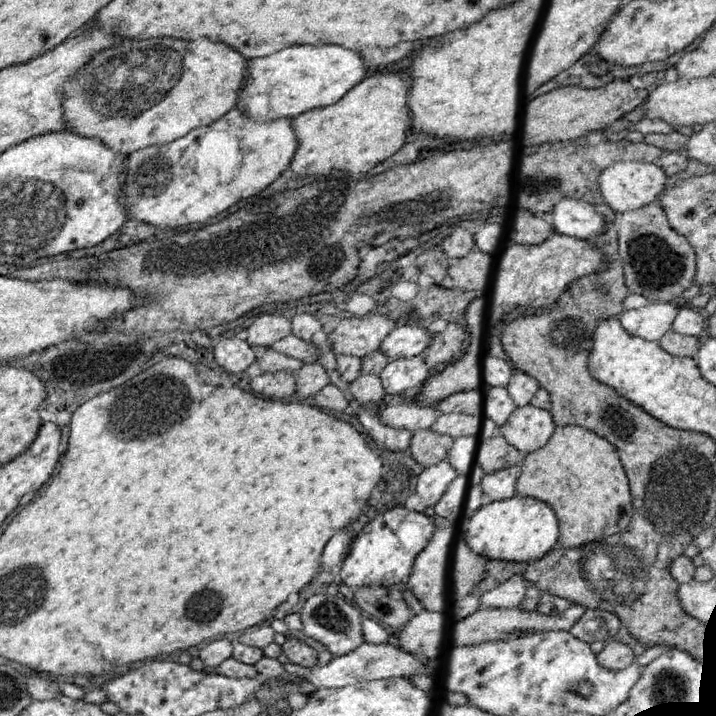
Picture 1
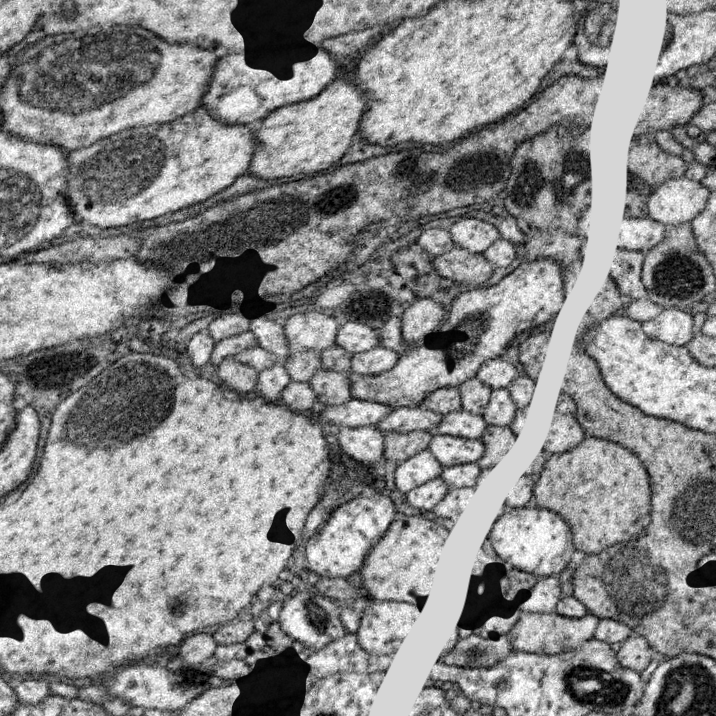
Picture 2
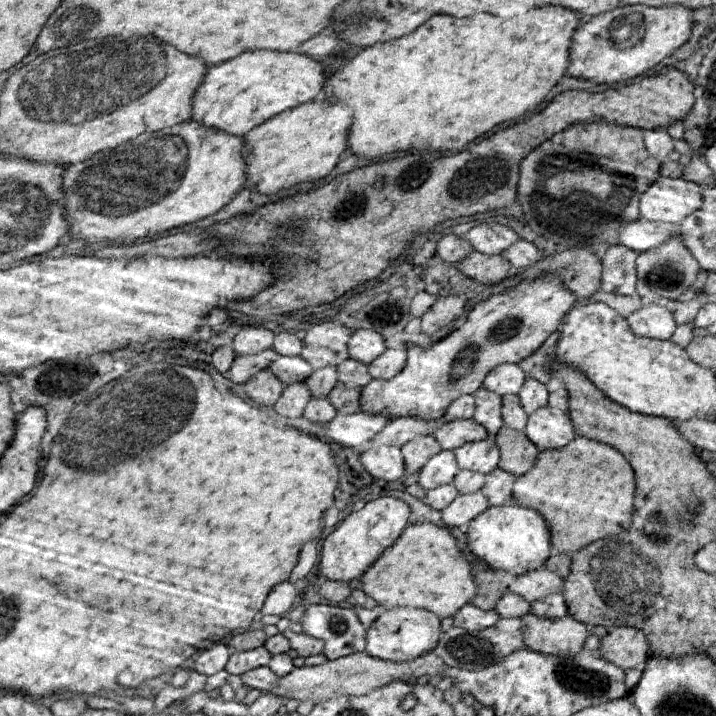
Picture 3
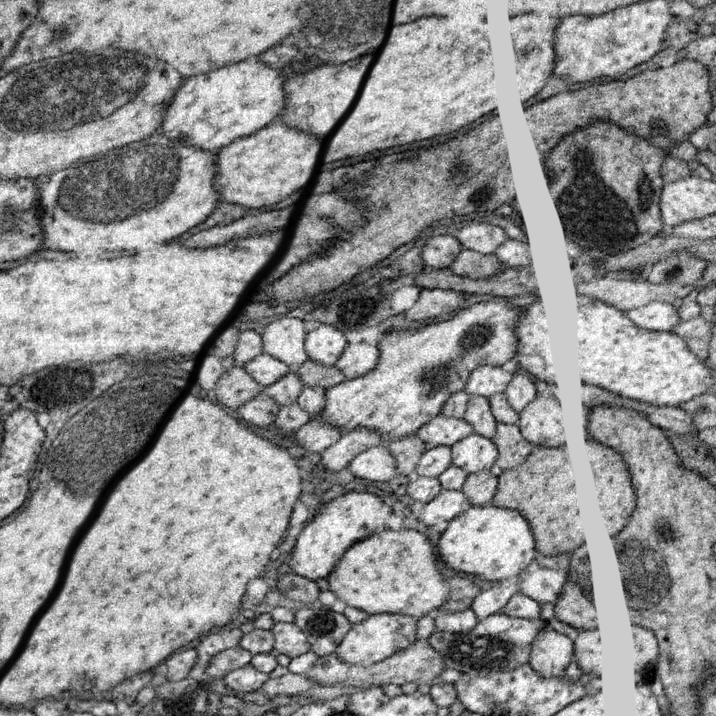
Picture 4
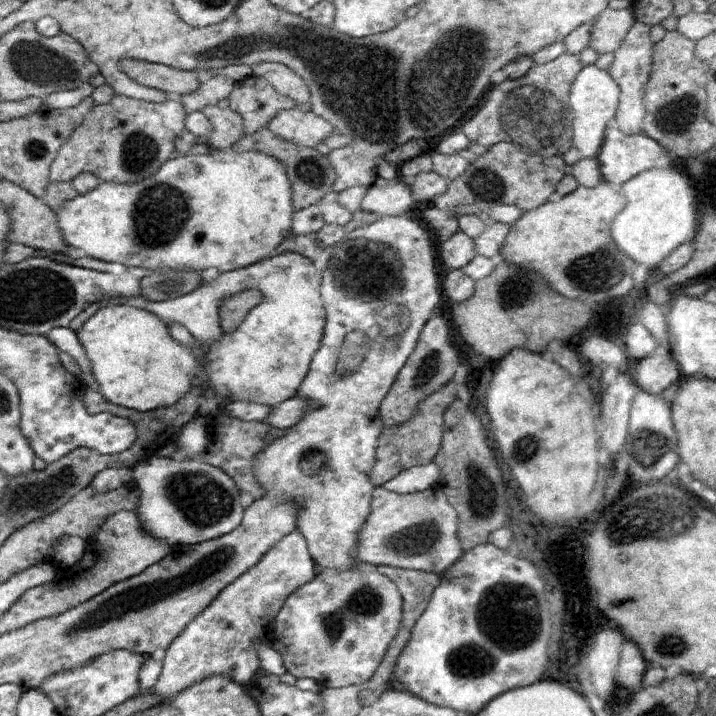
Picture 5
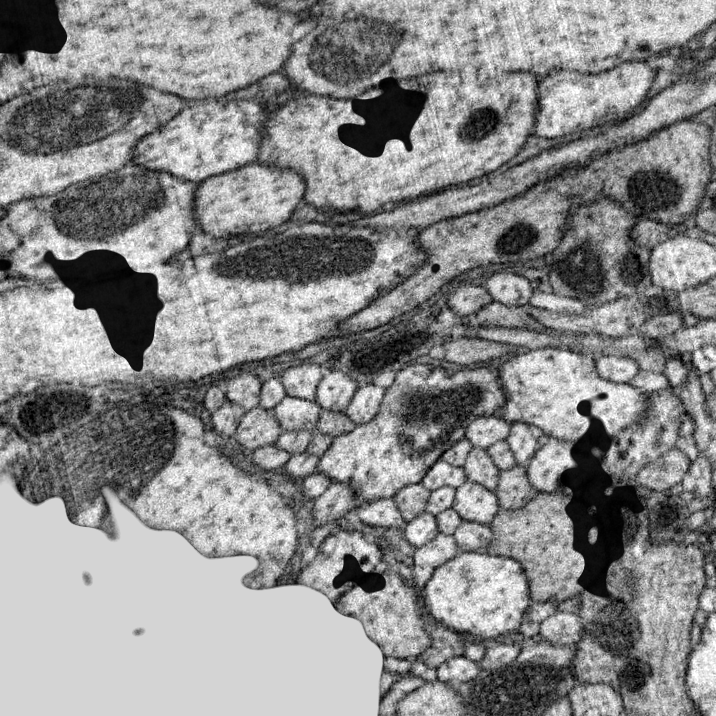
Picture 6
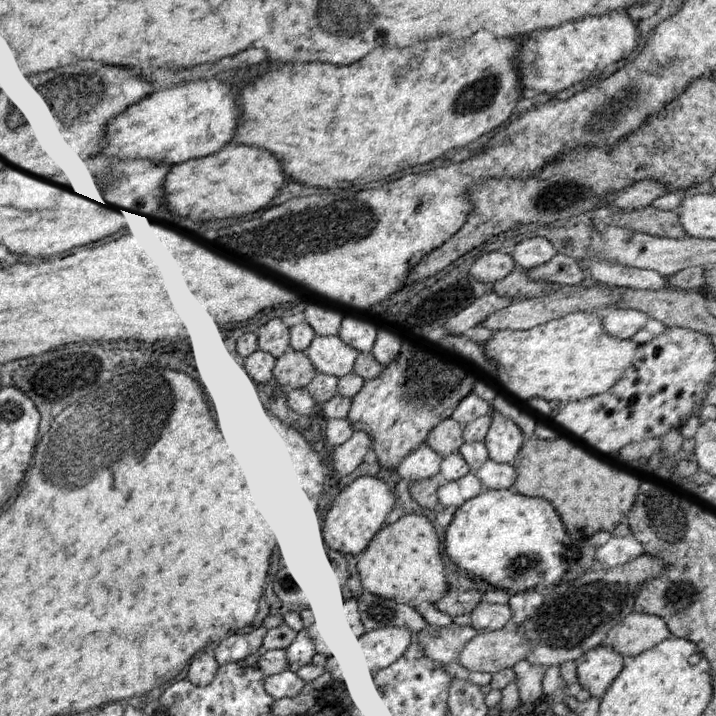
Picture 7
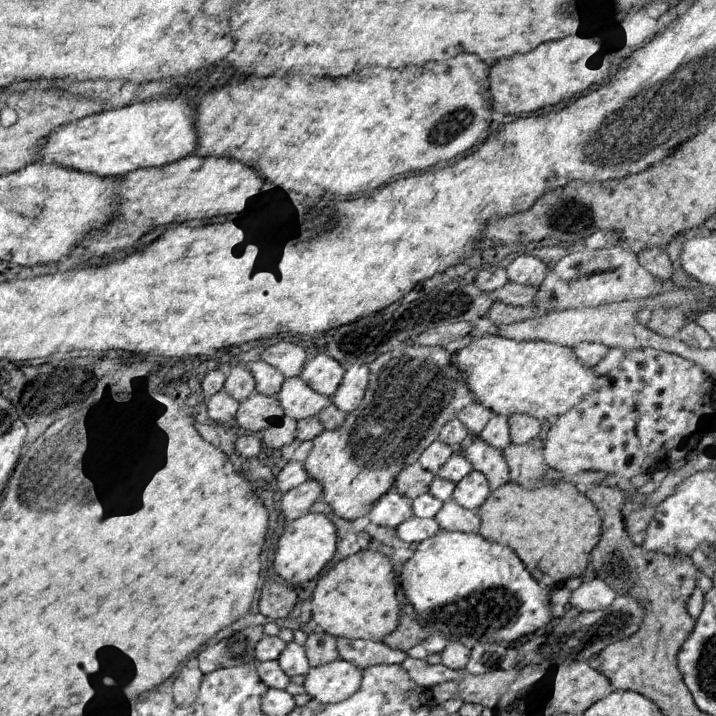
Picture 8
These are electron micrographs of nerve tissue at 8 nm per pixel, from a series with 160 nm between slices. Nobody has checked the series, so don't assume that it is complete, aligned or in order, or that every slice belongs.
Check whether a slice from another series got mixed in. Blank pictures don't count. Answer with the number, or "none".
5

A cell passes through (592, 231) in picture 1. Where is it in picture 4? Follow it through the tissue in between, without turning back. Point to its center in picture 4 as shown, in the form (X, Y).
(715, 226)

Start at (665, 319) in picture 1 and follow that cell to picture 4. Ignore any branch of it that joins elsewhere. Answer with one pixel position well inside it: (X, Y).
(656, 316)

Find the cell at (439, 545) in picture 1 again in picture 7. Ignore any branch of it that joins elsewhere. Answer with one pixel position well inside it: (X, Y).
(404, 562)

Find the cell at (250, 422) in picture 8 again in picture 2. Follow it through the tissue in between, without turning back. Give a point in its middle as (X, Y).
(236, 376)

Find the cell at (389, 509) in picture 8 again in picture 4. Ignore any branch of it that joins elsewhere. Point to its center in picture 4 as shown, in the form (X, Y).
(375, 465)

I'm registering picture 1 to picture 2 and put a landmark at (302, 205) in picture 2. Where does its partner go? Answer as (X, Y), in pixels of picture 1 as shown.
(332, 213)

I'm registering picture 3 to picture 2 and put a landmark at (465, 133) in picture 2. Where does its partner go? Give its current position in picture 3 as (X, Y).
(477, 137)

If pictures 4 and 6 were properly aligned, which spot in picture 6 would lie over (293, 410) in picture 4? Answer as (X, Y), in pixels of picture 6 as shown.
(307, 450)

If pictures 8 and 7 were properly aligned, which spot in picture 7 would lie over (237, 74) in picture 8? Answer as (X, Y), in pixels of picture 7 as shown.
(238, 68)

